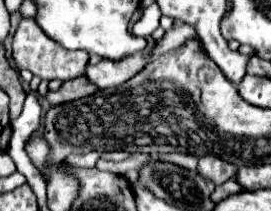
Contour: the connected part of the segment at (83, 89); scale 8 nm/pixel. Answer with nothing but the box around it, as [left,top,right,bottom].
[46,76,98,104]

